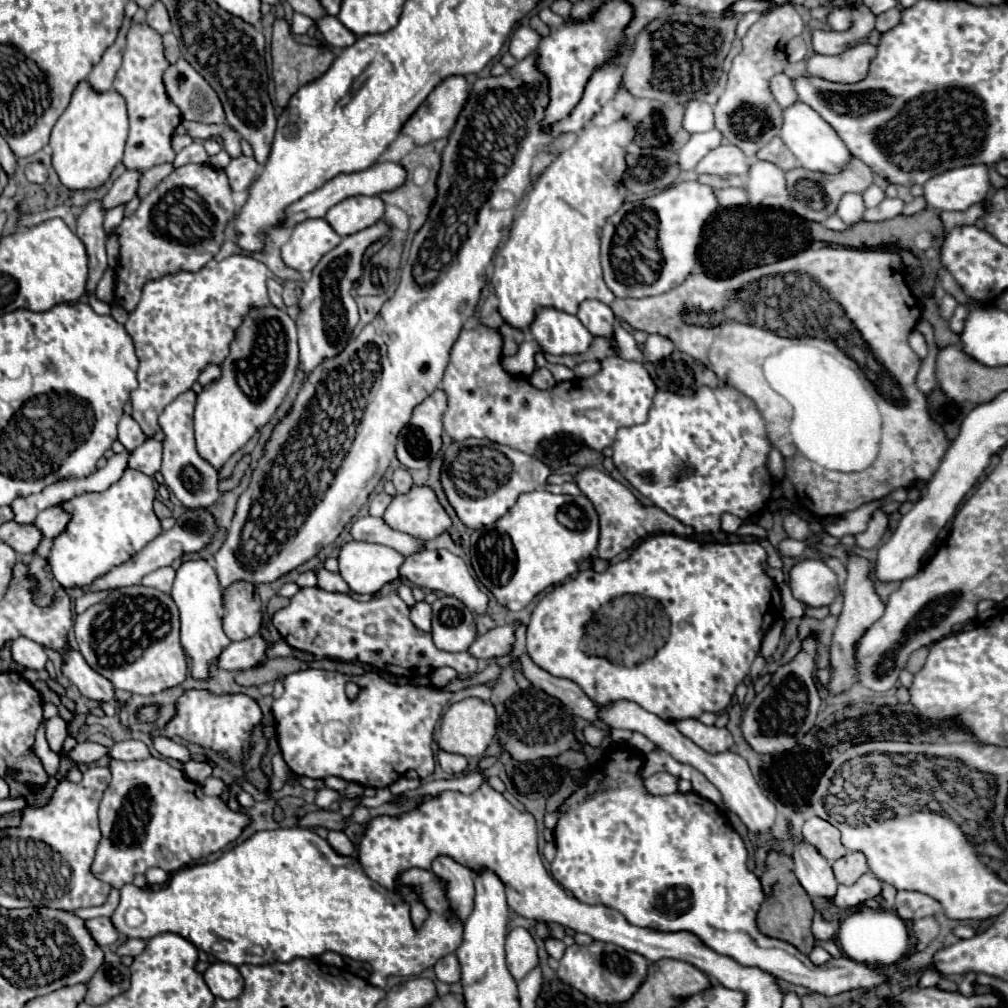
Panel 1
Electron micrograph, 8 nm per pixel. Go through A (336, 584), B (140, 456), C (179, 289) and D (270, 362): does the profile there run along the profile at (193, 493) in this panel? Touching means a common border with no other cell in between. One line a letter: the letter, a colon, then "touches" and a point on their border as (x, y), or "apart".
A: apart
B: touches (162, 457)
C: touches (168, 405)
D: touches (195, 441)

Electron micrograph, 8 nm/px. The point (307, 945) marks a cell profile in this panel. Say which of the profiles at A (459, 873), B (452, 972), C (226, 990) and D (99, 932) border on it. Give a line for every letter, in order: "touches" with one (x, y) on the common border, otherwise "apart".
A: touches (446, 894)
B: touches (443, 957)
C: touches (225, 962)
D: touches (114, 926)

